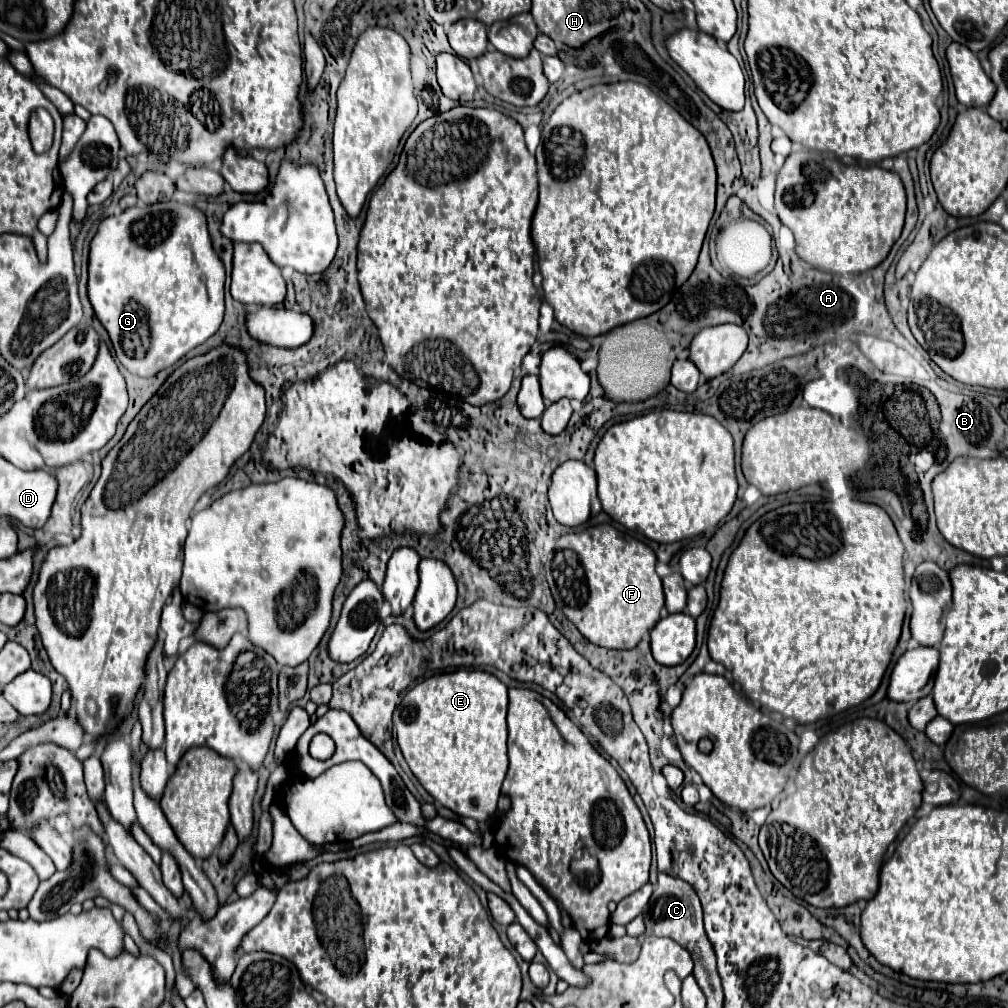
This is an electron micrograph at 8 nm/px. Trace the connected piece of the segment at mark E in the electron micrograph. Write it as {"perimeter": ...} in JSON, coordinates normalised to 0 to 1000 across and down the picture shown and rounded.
{"perimeter":[[[478,665],[436,667],[405,685],[391,704],[391,724],[409,768],[423,782],[423,786],[454,810],[476,815],[484,813],[492,806],[496,782],[504,764],[502,708],[504,683],[492,671]]]}

